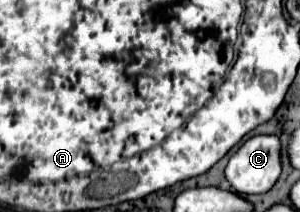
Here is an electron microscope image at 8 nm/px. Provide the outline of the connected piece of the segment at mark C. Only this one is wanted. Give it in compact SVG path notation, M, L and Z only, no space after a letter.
M255 135L247 139L231 157L225 167L225 177L233 191L239 195L267 193L279 173L279 139L275 135Z

